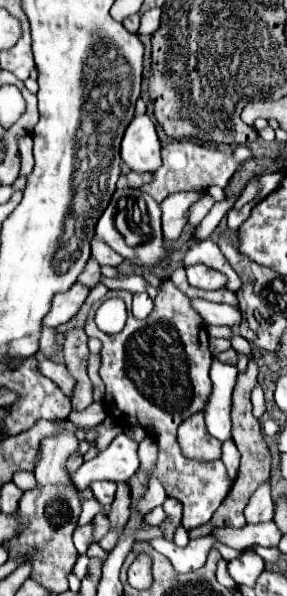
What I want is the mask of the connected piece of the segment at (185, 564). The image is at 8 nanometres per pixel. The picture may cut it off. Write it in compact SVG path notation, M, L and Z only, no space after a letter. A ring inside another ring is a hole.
M206 535L206 537L200 537L200 539L192 539L184 549L176 547L172 541L166 541L162 537L160 539L150 539L148 543L150 543L150 547L154 547L162 555L166 555L172 561L172 565L176 567L176 571L182 571L182 573L200 569L206 563L206 555L208 555L208 551L212 547L216 551L224 551L224 543L220 543L212 535Z

